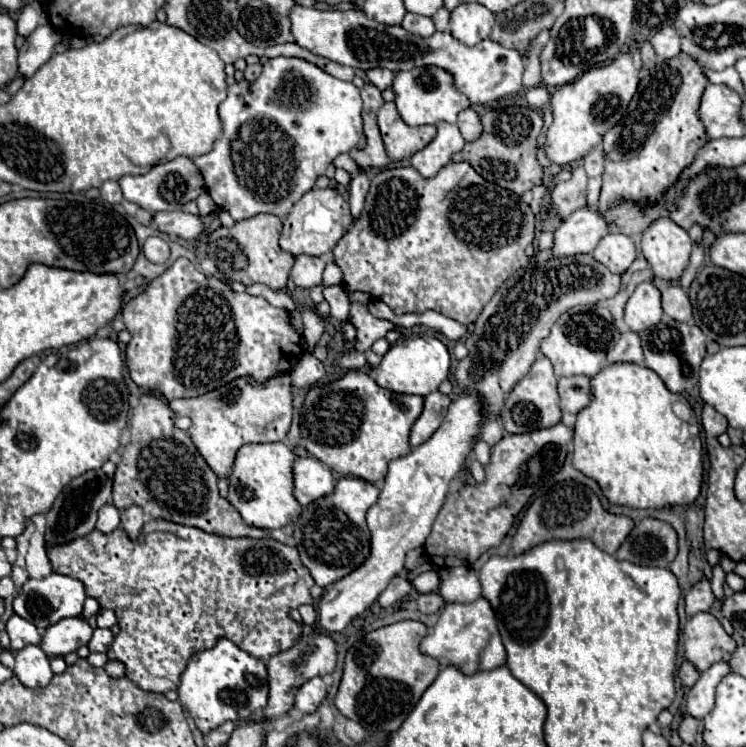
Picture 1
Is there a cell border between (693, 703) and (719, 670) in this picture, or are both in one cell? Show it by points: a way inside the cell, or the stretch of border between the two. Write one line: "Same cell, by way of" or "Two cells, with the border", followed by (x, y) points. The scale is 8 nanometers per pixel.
Same cell, by way of (703, 683)

